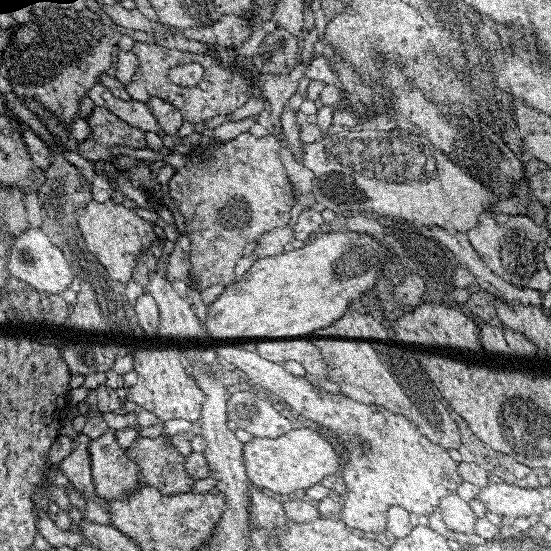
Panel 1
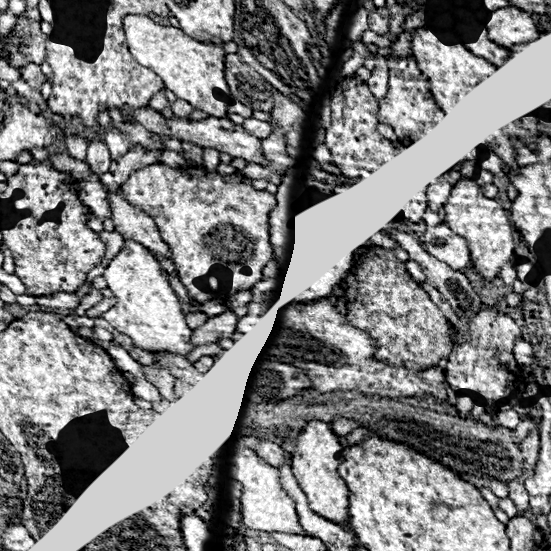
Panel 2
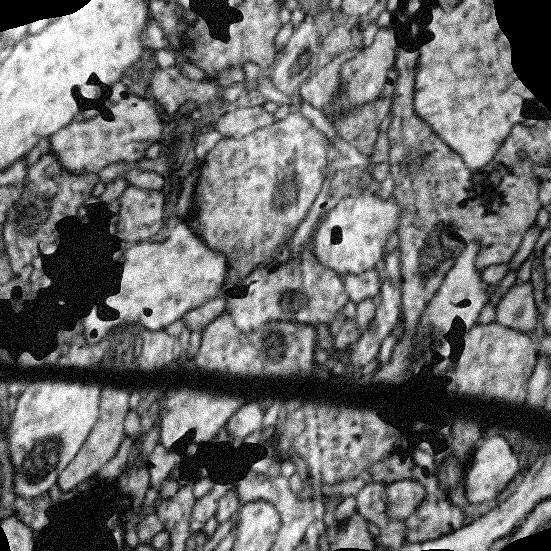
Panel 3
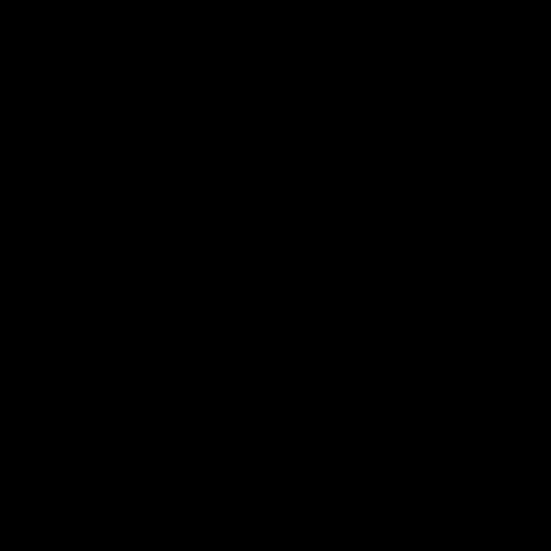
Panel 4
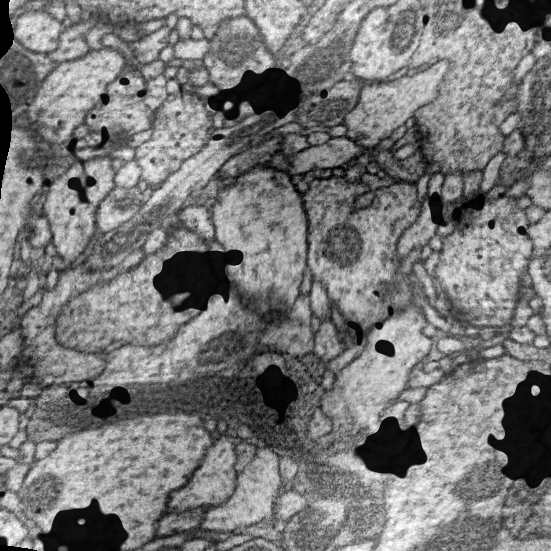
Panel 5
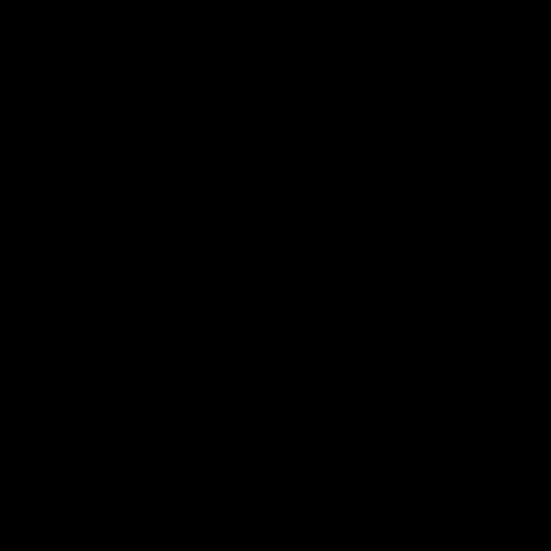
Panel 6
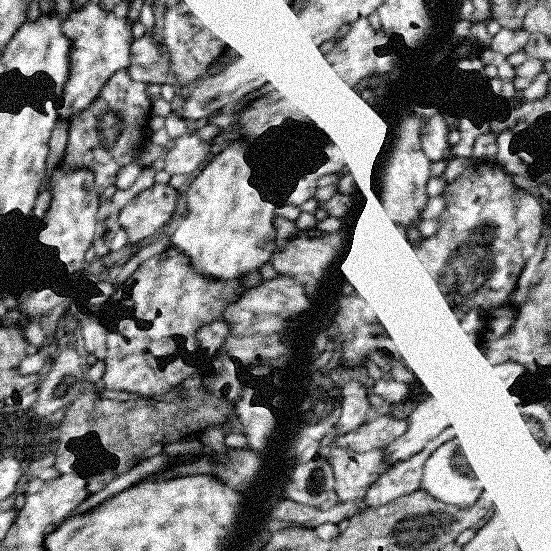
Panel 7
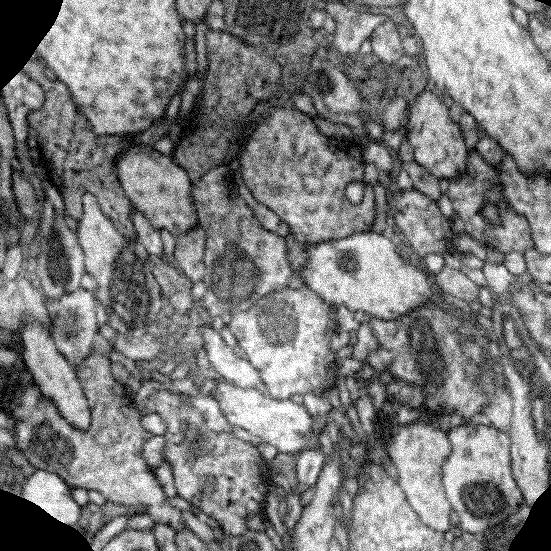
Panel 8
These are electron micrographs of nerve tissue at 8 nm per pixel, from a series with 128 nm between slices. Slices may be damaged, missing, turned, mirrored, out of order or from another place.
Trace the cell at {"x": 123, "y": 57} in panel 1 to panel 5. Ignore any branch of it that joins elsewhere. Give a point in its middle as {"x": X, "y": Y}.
{"x": 461, "y": 128}

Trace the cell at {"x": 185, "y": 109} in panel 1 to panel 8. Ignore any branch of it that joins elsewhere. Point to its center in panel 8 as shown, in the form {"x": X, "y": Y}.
{"x": 224, "y": 477}

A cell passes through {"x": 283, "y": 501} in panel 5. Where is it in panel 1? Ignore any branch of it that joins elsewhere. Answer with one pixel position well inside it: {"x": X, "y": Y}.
{"x": 496, "y": 237}

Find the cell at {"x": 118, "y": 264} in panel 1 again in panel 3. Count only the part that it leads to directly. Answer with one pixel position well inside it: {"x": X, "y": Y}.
{"x": 102, "y": 444}

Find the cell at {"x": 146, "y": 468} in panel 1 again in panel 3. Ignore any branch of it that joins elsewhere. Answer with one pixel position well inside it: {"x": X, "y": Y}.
{"x": 48, "y": 211}

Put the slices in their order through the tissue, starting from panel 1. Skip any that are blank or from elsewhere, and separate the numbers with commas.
1, 5, 2, 8, 7, 3

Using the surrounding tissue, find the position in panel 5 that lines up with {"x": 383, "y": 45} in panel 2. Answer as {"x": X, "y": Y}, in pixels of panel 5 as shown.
{"x": 158, "y": 59}

